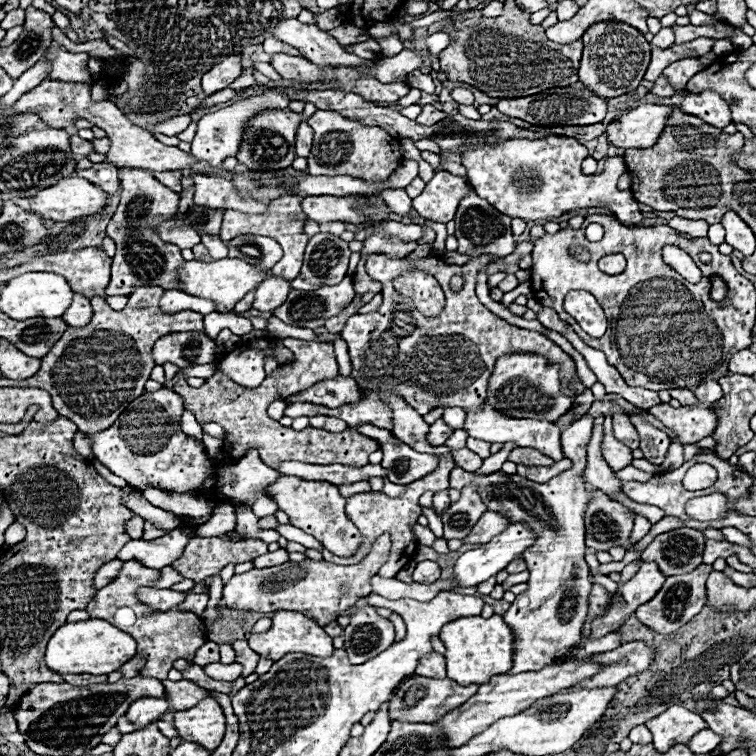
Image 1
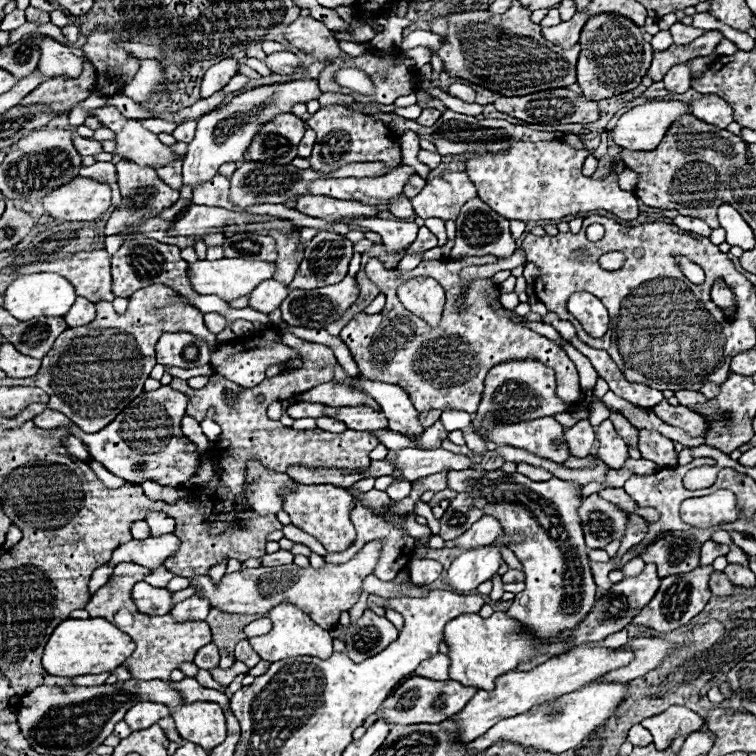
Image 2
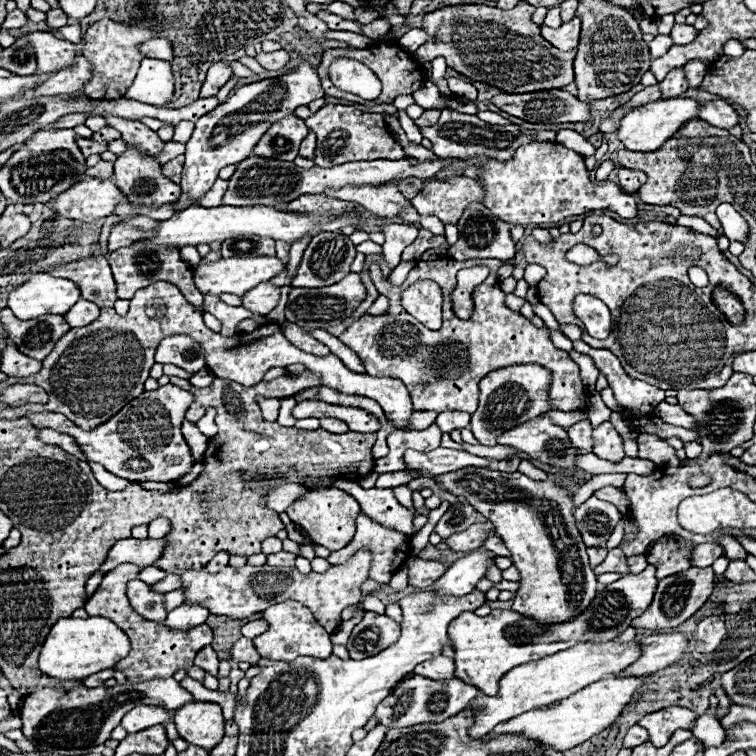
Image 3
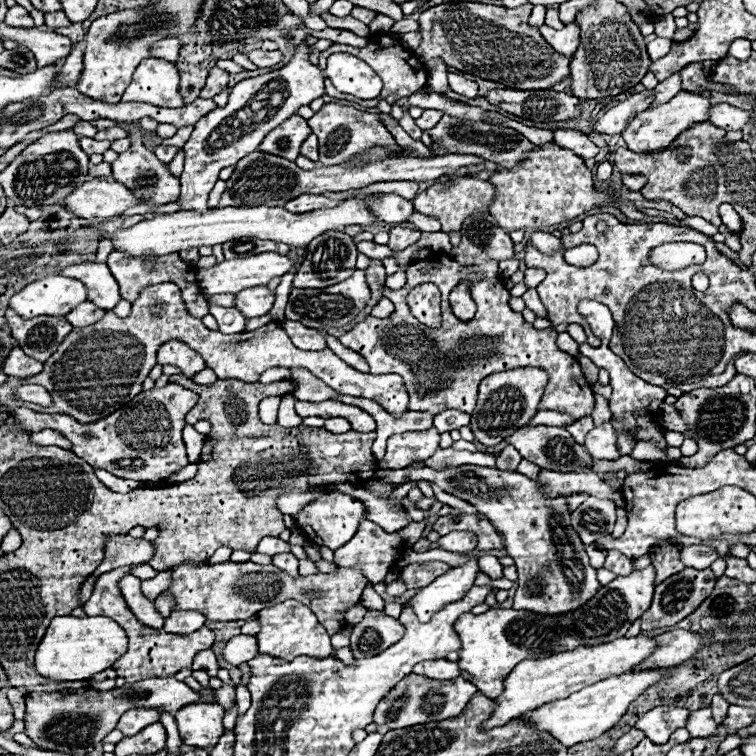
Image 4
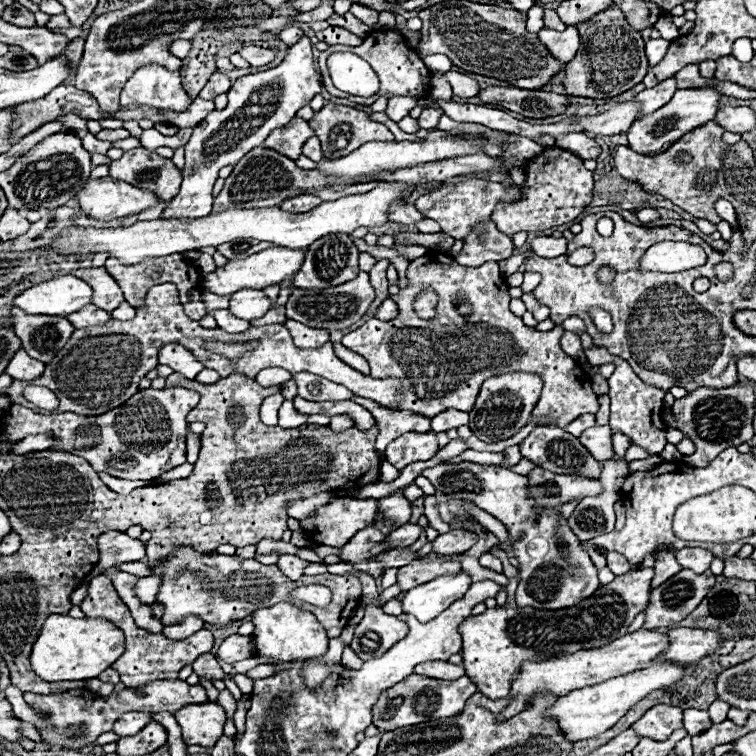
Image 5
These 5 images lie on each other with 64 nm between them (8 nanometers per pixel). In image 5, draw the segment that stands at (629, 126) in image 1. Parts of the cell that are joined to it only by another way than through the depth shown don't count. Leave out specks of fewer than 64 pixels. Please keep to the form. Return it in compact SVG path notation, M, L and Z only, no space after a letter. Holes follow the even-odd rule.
M686 88L686 90L676 90L672 100L658 108L658 112L644 116L642 120L636 120L630 130L628 130L628 142L630 148L640 152L640 154L660 154L666 148L670 148L672 142L678 142L686 132L692 132L696 126L702 126L710 120L714 120L718 106L720 106L722 92L716 88Z

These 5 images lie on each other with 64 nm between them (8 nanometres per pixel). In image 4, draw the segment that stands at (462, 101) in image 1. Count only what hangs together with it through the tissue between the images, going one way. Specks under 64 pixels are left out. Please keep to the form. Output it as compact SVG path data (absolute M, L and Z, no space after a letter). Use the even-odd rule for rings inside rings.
M448 72L449 87L466 98L476 98L478 96L478 84L472 80L466 80L462 74L452 74Z

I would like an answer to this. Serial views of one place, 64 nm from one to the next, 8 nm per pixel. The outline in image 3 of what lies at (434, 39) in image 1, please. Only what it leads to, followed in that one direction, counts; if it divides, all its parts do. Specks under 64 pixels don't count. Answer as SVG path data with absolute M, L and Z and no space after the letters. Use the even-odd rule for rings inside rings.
M412 28L410 32L406 32L406 34L398 40L398 44L400 44L406 52L416 52L418 46L422 46L422 42L426 42L426 40L428 40L428 36L422 32L422 28Z

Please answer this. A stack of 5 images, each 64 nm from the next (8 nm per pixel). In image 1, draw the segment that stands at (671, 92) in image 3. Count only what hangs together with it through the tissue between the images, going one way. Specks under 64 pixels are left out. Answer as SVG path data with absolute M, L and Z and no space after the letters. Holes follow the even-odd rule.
M678 60L674 64L670 64L664 72L664 76L668 78L668 84L674 86L676 90L686 90L686 84L688 80L698 74L704 66L700 64L700 60Z

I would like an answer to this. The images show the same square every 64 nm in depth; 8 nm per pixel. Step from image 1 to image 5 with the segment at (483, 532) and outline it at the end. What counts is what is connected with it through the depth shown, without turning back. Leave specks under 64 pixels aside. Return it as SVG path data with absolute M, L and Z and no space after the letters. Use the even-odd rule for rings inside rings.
M450 530L446 534L440 534L432 542L432 552L450 556L450 554L462 554L468 548L472 548L478 542L478 536L468 530Z

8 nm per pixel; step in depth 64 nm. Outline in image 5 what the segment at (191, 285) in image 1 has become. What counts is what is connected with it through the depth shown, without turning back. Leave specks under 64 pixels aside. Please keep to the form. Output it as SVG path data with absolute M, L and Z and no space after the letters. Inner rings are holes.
M272 246L268 250L262 250L254 256L248 256L244 260L230 260L224 268L216 268L208 276L204 276L204 288L220 294L220 296L232 296L238 290L252 288L252 290L262 290L270 284L280 284L288 276L294 276L304 264L304 250L290 250L290 248L280 248Z

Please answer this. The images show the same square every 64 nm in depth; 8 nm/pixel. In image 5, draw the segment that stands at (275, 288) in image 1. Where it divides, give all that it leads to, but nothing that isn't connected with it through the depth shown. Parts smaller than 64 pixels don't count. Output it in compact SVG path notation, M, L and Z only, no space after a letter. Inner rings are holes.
M242 290L230 296L228 310L242 320L256 320L262 318L270 310L270 300L264 296L262 290Z

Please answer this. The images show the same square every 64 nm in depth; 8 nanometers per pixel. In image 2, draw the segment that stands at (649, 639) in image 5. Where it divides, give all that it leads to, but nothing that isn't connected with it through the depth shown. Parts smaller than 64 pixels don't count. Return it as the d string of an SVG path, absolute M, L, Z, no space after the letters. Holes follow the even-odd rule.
M574 646L558 656L548 658L546 662L530 668L530 670L514 670L514 672L506 672L502 676L498 676L496 680L496 688L494 692L486 692L486 690L478 690L476 696L466 704L466 708L462 708L462 712L458 712L458 716L452 716L452 720L458 722L460 726L460 740L472 742L478 736L482 736L484 732L488 732L498 720L510 718L510 716L518 716L522 712L528 712L532 706L556 700L564 694L576 692L578 688L584 688L586 684L592 684L594 680L598 680L600 676L622 668L624 664L630 664L634 660L634 652L632 650L614 650L614 648L604 648L604 646Z

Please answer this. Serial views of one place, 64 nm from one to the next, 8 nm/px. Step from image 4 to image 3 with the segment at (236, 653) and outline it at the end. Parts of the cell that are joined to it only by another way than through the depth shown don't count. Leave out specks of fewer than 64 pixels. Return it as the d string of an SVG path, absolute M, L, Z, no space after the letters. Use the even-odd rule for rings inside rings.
M242 636L240 640L234 642L230 654L232 654L232 662L236 662L236 664L238 664L238 662L256 664L258 658L260 658L258 652L256 652L256 648L254 648L254 642L252 642L250 638L246 638L246 636Z

